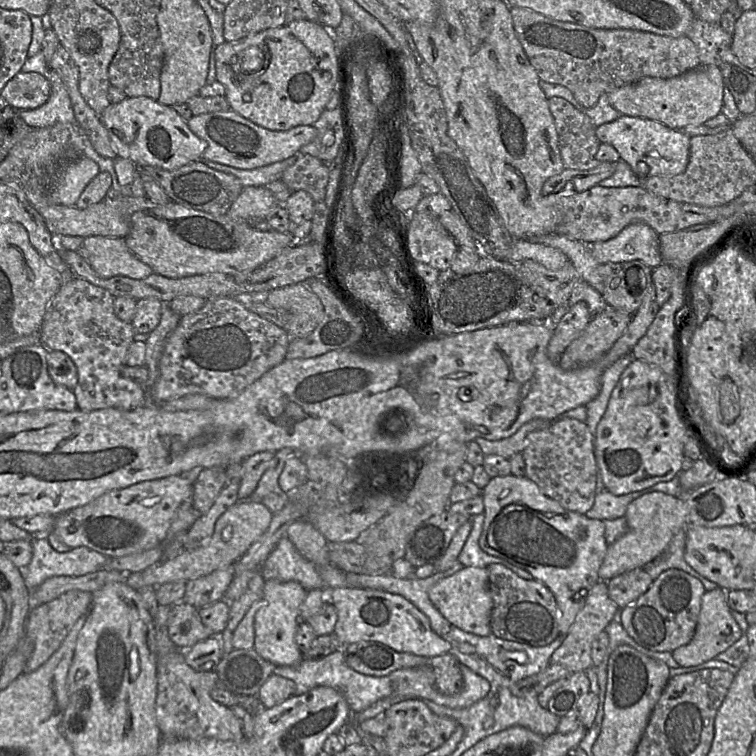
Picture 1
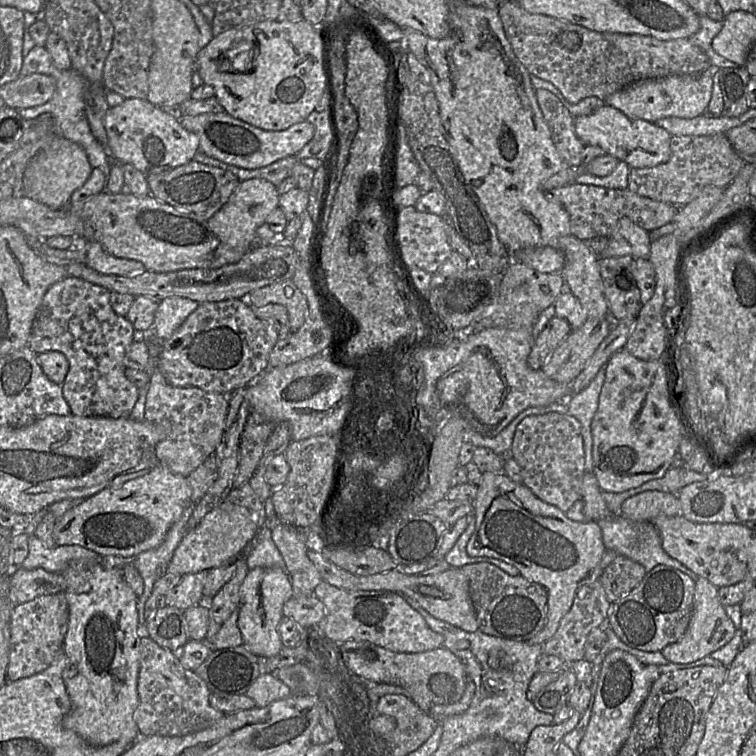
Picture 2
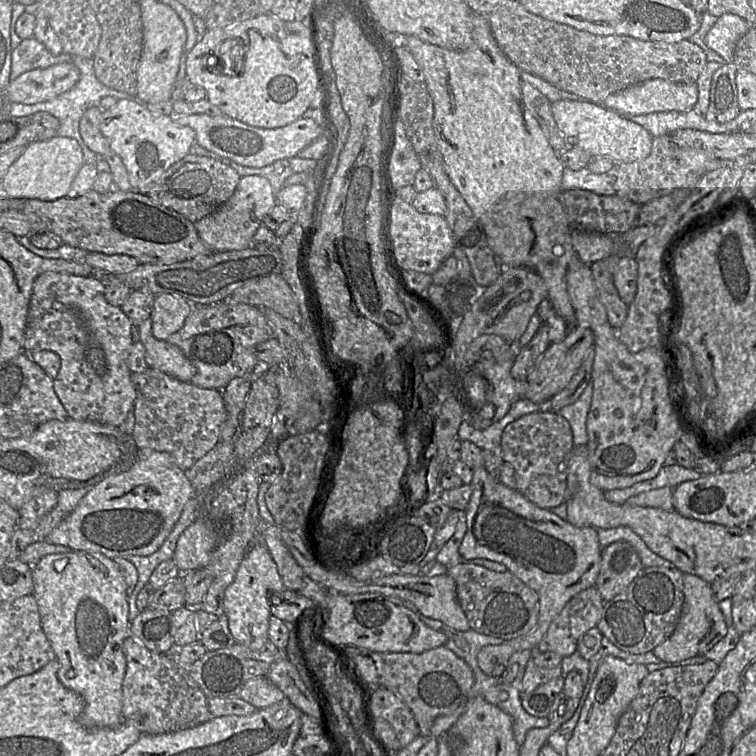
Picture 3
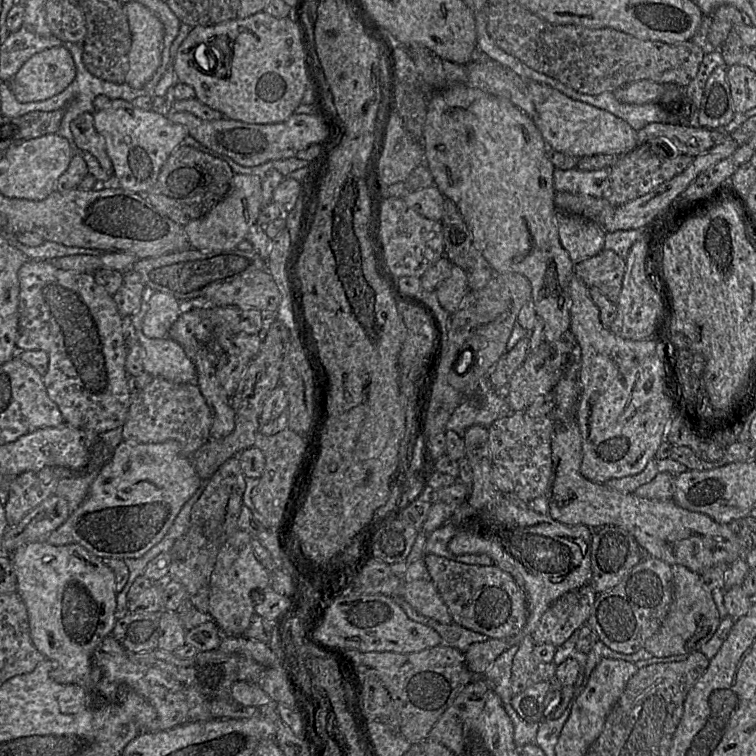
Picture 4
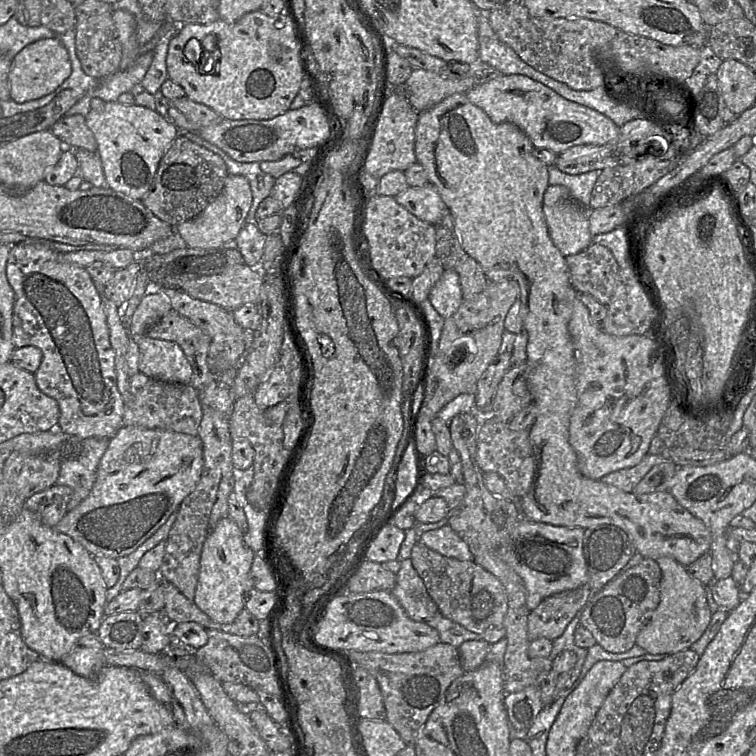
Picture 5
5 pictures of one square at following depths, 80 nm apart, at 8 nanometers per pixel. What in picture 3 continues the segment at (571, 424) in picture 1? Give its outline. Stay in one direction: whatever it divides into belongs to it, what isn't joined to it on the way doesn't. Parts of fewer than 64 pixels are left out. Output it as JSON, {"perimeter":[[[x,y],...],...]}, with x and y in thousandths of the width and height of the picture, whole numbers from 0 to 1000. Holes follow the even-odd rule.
{"perimeter":[[[724,544],[724,545],[704,545],[689,550],[688,553],[680,556],[679,558],[669,562],[663,577],[661,591],[664,595],[664,604],[667,611],[673,612],[679,616],[681,622],[683,631],[683,648],[690,652],[698,661],[709,667],[716,672],[729,673],[737,671],[746,665],[750,660],[750,624],[751,624],[751,612],[758,597],[761,587],[758,582],[758,574],[753,558],[742,550],[735,544]]]}

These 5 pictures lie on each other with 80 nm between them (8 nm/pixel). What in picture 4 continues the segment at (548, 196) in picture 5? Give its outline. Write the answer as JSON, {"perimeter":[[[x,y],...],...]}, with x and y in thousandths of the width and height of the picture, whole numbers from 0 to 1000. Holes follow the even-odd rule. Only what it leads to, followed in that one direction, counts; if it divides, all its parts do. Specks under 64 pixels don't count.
{"perimeter":[[[737,279],[739,316],[759,348],[787,339],[800,329],[799,303],[788,294]]]}

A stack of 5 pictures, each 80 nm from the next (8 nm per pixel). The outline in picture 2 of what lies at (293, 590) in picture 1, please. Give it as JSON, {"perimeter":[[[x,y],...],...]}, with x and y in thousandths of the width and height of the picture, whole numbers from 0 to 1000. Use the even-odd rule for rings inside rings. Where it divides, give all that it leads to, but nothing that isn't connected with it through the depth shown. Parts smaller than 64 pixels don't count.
{"perimeter":[[[368,750],[329,753],[316,778],[316,787],[313,828],[320,840],[321,854],[340,868],[366,866],[376,856],[368,836],[369,824],[376,817],[374,802],[388,790],[380,757]]]}

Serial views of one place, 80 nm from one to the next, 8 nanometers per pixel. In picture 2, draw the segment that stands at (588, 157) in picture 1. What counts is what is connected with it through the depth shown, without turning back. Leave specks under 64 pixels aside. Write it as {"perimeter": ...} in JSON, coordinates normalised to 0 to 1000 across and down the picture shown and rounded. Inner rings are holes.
{"perimeter":[[[709,118],[709,128],[745,213],[754,221],[776,220],[778,217],[767,216],[767,204],[774,192],[761,176],[761,155],[728,120]]]}

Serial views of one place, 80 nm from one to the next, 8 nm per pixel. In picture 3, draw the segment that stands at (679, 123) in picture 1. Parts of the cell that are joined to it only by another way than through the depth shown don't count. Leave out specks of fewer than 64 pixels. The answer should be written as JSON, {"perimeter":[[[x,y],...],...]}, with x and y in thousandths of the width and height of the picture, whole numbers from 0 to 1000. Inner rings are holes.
{"perimeter":[[[860,104],[835,112],[803,127],[798,136],[790,136],[812,146],[824,153],[851,152],[865,148],[909,148],[918,143],[923,132],[923,115],[919,110],[893,110],[877,104]]]}

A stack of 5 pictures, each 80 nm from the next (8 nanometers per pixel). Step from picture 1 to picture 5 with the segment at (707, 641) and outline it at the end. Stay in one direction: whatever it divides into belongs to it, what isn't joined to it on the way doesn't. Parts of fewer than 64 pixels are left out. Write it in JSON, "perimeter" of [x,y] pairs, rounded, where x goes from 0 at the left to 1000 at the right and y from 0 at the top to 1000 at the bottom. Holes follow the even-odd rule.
{"perimeter":[[[881,735],[868,743],[876,757],[873,796],[844,837],[841,853],[860,865],[892,865],[913,858],[938,828],[943,810],[937,800],[934,774],[915,763],[905,747]]]}

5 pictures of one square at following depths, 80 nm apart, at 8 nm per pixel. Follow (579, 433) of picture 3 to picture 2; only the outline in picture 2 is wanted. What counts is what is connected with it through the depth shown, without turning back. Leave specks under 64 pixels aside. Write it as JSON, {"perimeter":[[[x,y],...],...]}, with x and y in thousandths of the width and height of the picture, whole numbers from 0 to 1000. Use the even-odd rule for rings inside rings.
{"perimeter":[[[798,484],[780,508],[767,520],[755,522],[750,528],[750,548],[761,552],[769,561],[774,597],[775,623],[784,623],[784,578],[782,561],[791,541],[792,522],[800,503],[800,484]]]}

